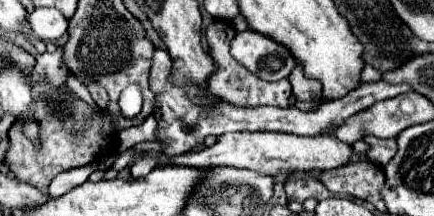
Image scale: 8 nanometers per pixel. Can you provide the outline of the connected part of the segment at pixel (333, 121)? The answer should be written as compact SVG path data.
M158 48L154 52L152 68L150 68L150 90L156 94L156 112L154 112L154 116L158 118L156 138L166 144L164 152L170 156L192 150L194 146L202 144L208 134L222 136L226 132L290 132L290 134L298 134L298 136L324 136L324 134L334 136L334 130L338 126L342 126L342 122L346 122L350 116L354 116L362 110L368 110L374 102L412 92L410 84L390 84L390 82L380 80L380 82L362 84L356 90L352 90L348 96L322 102L316 110L308 110L308 112L296 108L296 106L234 108L230 104L220 104L220 102L214 104L214 108L212 108L212 106L202 106L202 104L194 102L194 98L198 96L196 84L188 84L186 88L184 86L180 88L170 82L170 76L172 76L172 60L170 60L168 52Z

